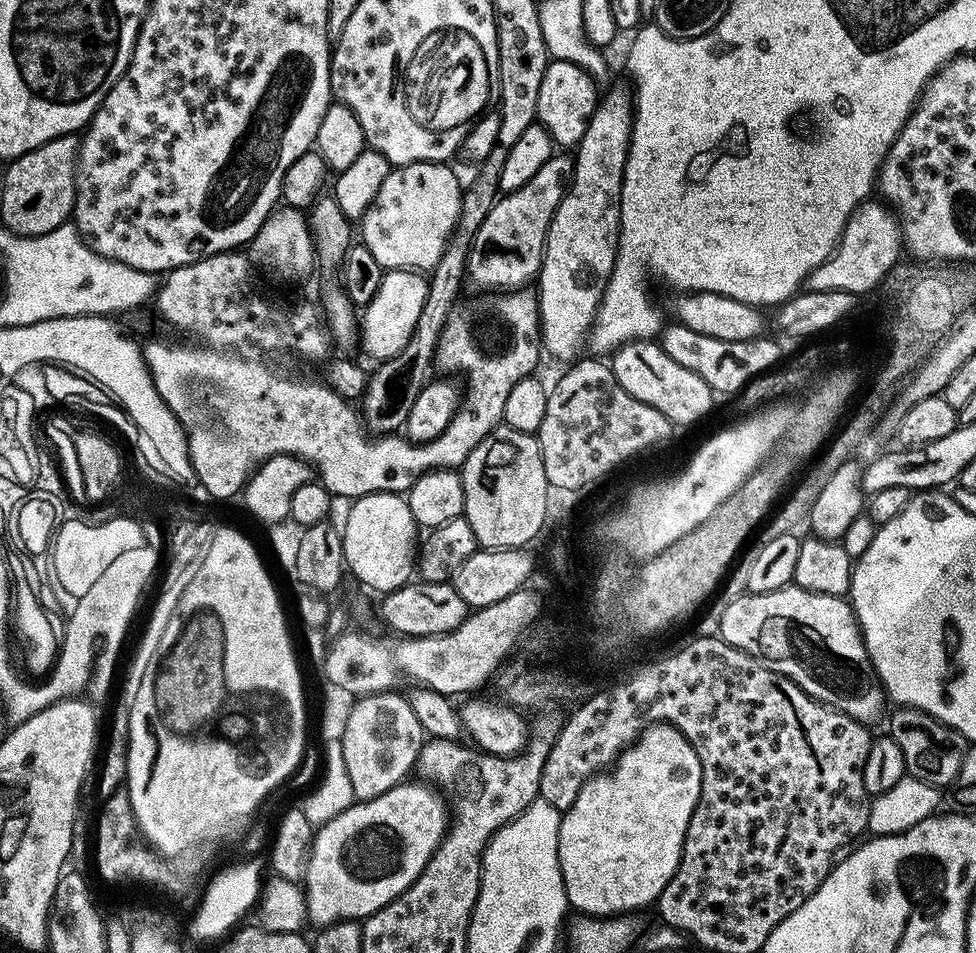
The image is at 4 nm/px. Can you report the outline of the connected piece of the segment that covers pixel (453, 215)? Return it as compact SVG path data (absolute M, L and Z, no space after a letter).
M414 162L393 167L386 174L382 190L358 224L359 235L364 235L363 247L374 254L381 268L410 272L438 266L460 222L465 193L459 178L448 167L444 162Z

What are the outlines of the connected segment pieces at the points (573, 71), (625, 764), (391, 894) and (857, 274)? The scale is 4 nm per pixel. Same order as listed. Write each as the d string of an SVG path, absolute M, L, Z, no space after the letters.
M549 59L546 74L542 74L542 87L538 89L538 123L550 134L553 145L572 150L580 143L590 125L591 116L598 103L597 81L590 73L574 62Z
M649 724L634 743L629 744L610 770L592 775L578 798L563 809L558 830L558 862L569 905L585 917L636 914L647 904L655 905L662 890L674 878L684 849L686 830L700 801L702 766L694 746L672 724Z
M418 780L410 781L398 783L374 799L354 802L315 831L304 873L307 921L312 926L323 928L338 921L363 920L388 905L417 880L447 834L450 814L445 799L435 787Z
M869 198L852 211L840 243L836 245L836 251L829 256L825 264L818 266L809 274L807 287L813 292L848 292L857 298L863 297L863 292L875 293L883 276L901 259L900 252L902 253L902 233L895 211L887 203Z

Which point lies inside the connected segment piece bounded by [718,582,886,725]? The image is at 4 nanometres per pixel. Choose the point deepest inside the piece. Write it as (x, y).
(814, 639)

